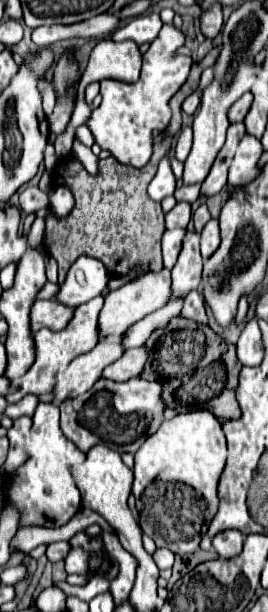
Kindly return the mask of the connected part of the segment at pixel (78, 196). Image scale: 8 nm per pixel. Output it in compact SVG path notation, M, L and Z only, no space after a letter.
M201 61L193 63L187 81L181 85L175 97L171 97L171 109L173 109L171 123L163 131L165 135L163 141L159 141L153 147L153 157L143 169L123 165L113 157L109 157L109 159L99 159L97 175L89 175L79 159L63 157L57 161L55 171L51 175L53 185L69 187L75 197L73 213L69 213L67 217L57 217L53 211L45 215L43 247L59 263L59 283L65 281L69 261L75 261L82 255L101 259L107 271L115 277L127 277L133 267L139 267L139 275L151 271L157 273L163 267L161 261L161 235L165 231L163 211L161 205L147 195L147 185L155 177L159 161L167 157L171 151L171 139L181 129L181 103L187 97L187 93L193 93L197 89L201 71L203 71L203 63Z

